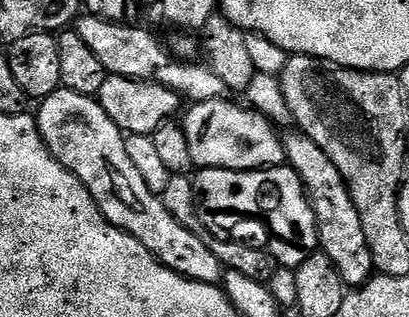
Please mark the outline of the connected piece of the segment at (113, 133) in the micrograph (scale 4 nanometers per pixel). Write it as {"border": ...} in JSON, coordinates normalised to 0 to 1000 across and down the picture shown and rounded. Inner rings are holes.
{"border":[[[152,271],[98,319],[93,341],[100,344],[86,353],[86,375],[112,467],[120,470],[132,505],[144,508],[174,549],[183,549],[183,562],[193,562],[193,574],[203,574],[203,587],[218,603],[222,625],[262,688],[262,700],[271,700],[291,726],[320,738],[340,763],[350,763],[350,776],[359,776],[359,789],[369,789],[369,801],[384,814],[384,823],[399,839],[428,852],[428,864],[499,896],[538,899],[543,893],[545,836],[540,820],[526,814],[526,801],[516,801],[516,789],[504,770],[487,763],[487,751],[477,751],[477,738],[467,738],[467,726],[457,726],[418,678],[386,609],[359,599],[359,574],[350,574],[340,536],[330,536],[320,495],[311,489],[308,420],[296,416],[291,397],[281,397],[281,385],[271,385],[271,372],[262,372],[262,347],[252,347],[252,334],[235,309],[205,303]]]}

